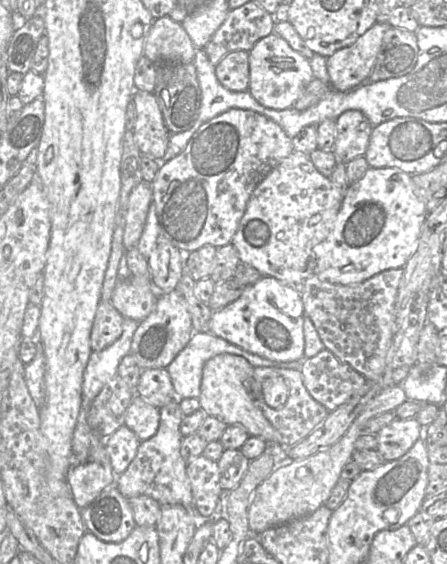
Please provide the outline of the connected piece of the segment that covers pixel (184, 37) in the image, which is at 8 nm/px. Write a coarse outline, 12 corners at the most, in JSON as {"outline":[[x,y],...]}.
{"outline":[[154,20],[143,55],[155,64],[192,63],[181,23]]}

